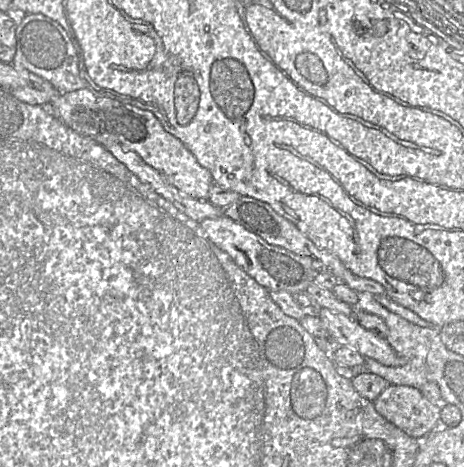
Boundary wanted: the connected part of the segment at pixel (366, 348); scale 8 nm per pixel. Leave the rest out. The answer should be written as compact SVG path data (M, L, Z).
M323 307L320 310L318 317L329 334L334 337L338 344L351 347L363 357L372 358L386 366L396 367L402 366L406 363L406 359L400 357L386 339L362 327L360 324L358 324L354 317L347 316Z

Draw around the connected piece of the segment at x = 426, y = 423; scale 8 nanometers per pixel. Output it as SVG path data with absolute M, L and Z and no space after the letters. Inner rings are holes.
M389 385L373 404L387 421L418 441L440 426L442 404L430 402L412 386Z

